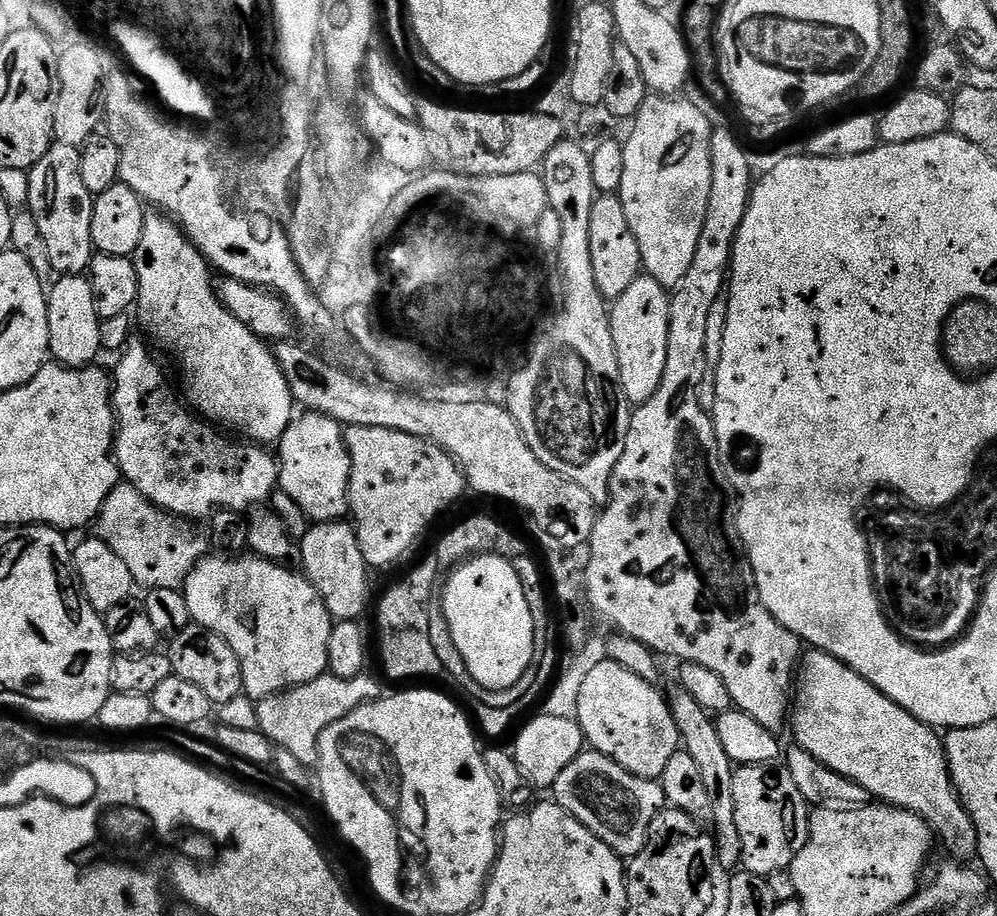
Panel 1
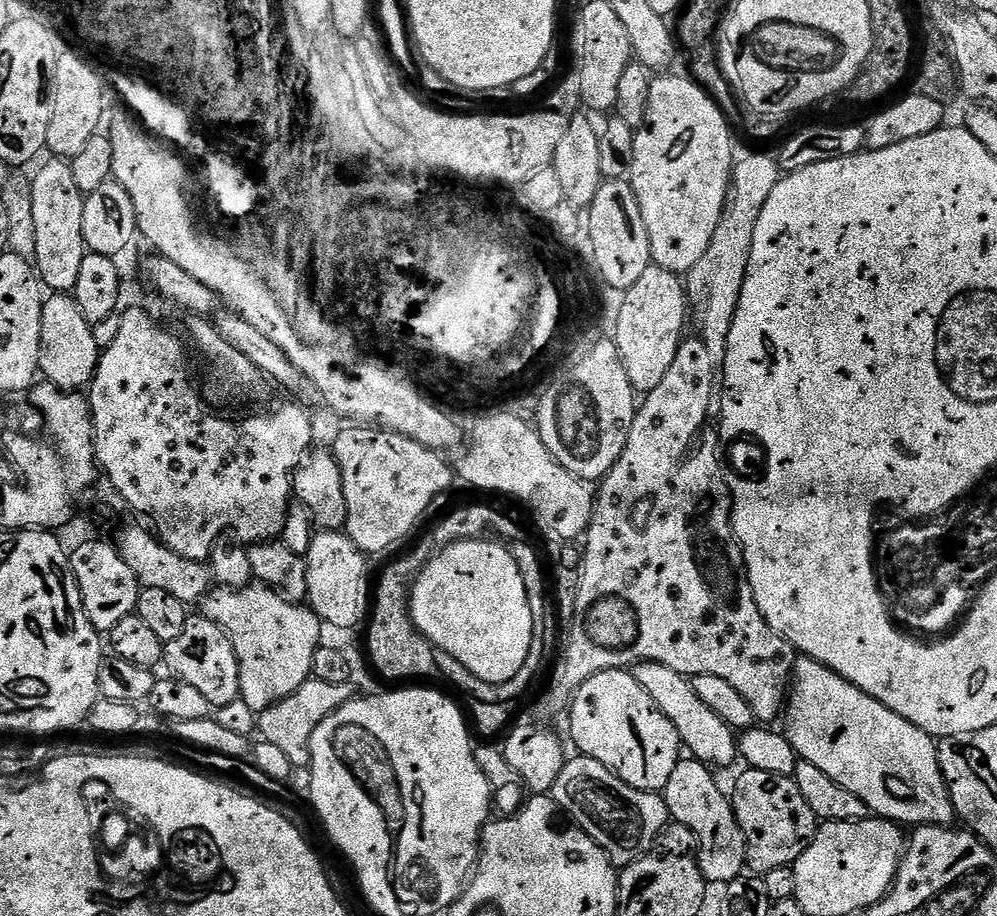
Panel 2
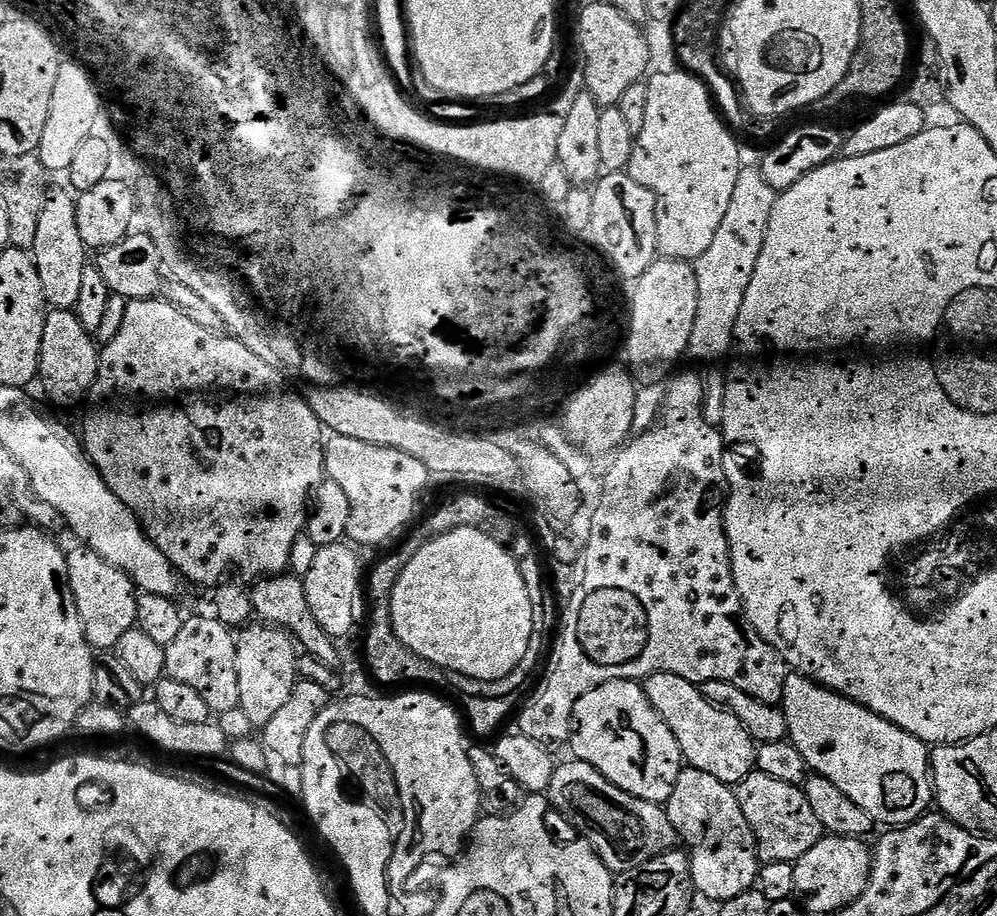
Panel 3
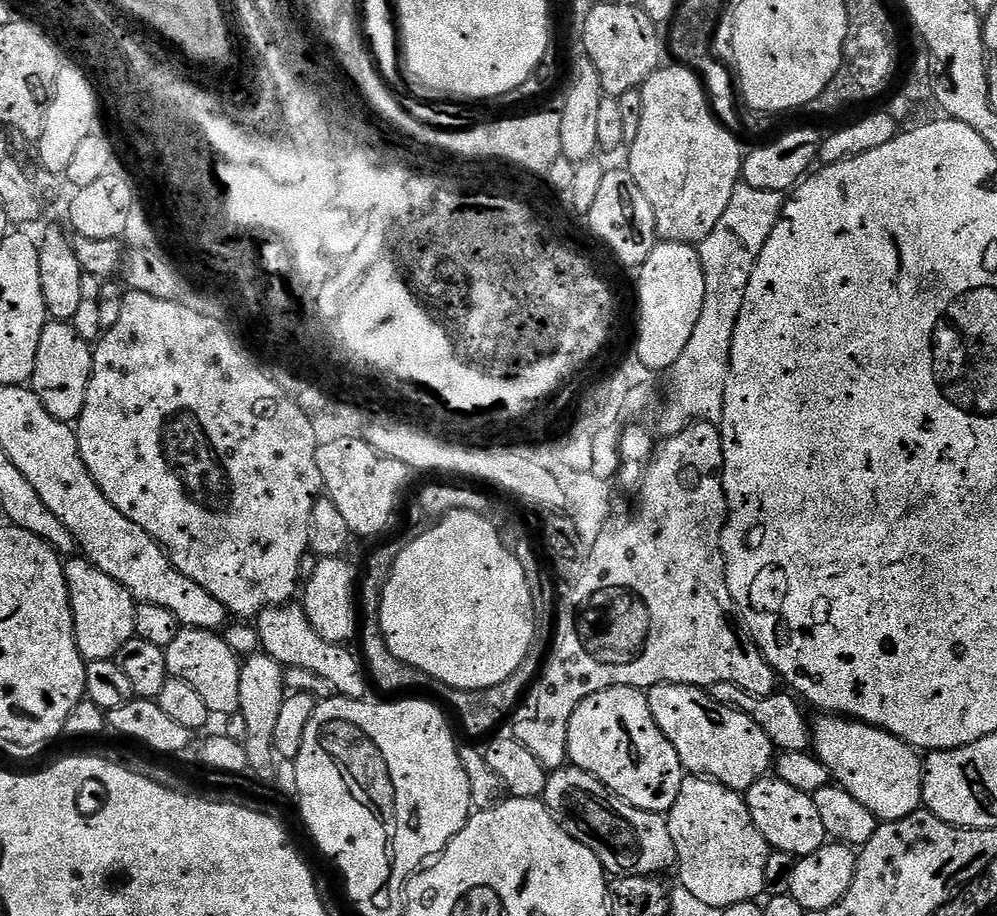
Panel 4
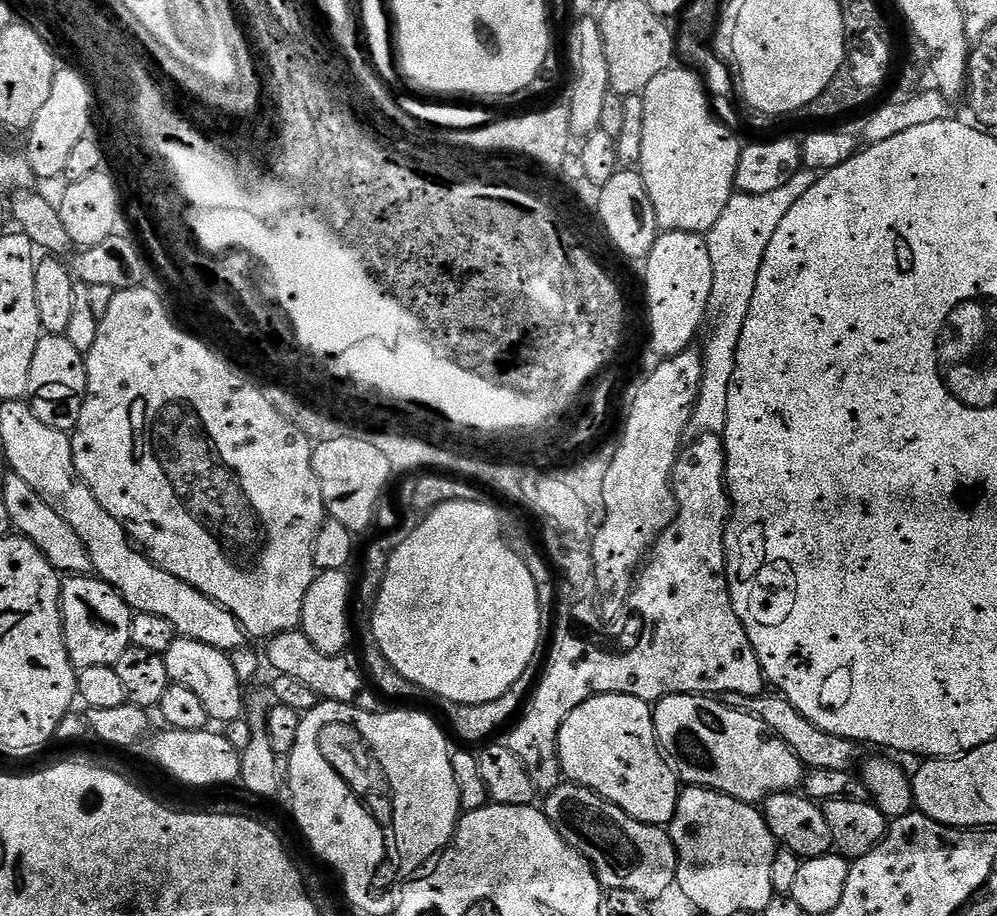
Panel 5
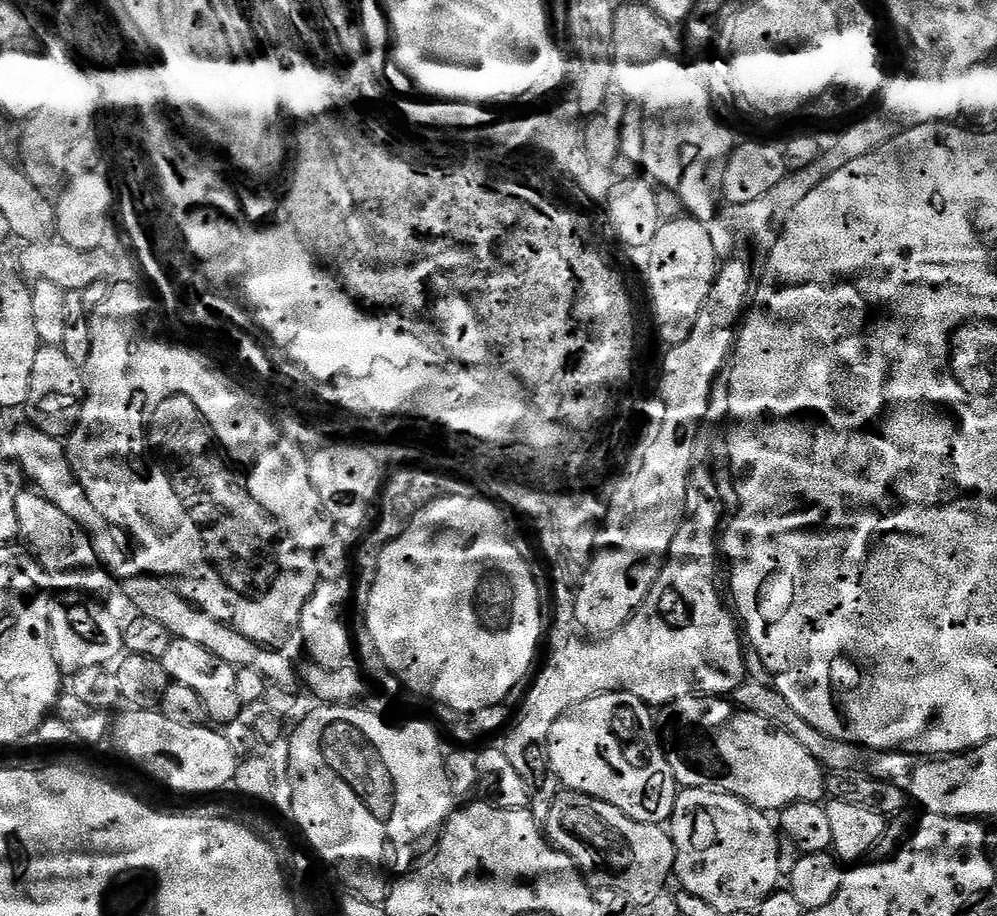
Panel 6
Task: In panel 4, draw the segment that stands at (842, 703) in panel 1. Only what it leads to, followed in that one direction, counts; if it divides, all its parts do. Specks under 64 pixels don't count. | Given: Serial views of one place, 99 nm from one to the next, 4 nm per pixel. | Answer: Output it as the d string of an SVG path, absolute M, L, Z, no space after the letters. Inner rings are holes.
M835 714L817 715L817 720L811 725L811 751L816 759L826 766L829 777L839 787L845 788L866 810L870 810L877 821L901 820L910 814L921 811L924 802L924 766L922 756L905 740L899 740L894 734L884 732L872 724L864 724L861 720L853 720L846 716Z

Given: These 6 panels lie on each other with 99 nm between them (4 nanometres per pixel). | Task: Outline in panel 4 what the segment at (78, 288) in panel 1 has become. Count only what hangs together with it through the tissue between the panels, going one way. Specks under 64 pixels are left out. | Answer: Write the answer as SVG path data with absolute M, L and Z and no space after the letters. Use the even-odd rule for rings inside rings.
M52 320L45 324L42 338L38 342L38 358L34 362L30 387L38 394L42 406L46 406L50 414L54 414L54 418L65 422L79 420L92 377L93 351L93 345L82 339L71 322Z

